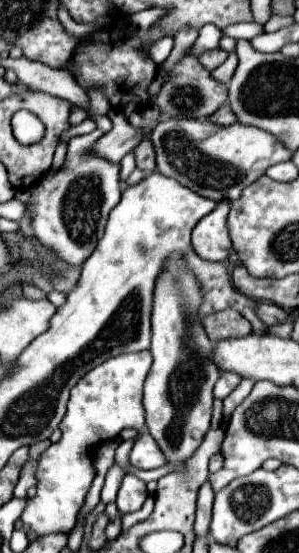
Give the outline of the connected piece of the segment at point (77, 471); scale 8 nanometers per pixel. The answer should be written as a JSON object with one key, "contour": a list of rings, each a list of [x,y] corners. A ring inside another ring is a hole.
{"contour":[[[127,352],[115,358],[105,360],[103,364],[95,366],[91,372],[87,372],[71,390],[71,398],[67,402],[67,414],[61,420],[59,428],[63,432],[61,440],[51,444],[39,458],[39,484],[37,484],[37,494],[29,498],[27,508],[21,514],[21,520],[25,522],[25,532],[33,532],[35,536],[45,536],[51,532],[71,532],[77,520],[77,512],[85,502],[85,494],[95,478],[95,468],[91,464],[91,450],[99,444],[113,440],[119,436],[123,428],[135,428],[141,430],[145,426],[145,410],[143,410],[143,382],[145,376],[151,368],[151,352]]]}

